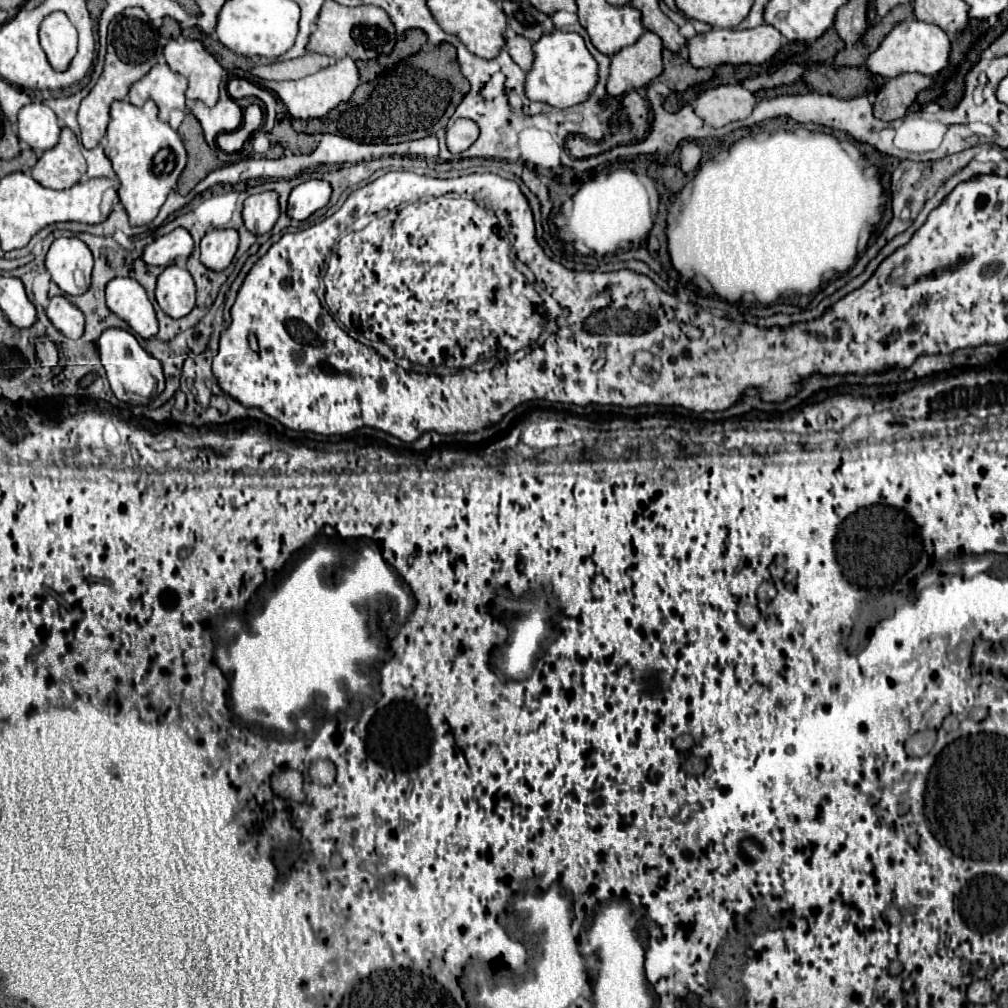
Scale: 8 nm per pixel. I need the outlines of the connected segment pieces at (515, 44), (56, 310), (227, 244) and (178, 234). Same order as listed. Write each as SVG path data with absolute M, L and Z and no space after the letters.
M510 33L506 37L506 51L508 55L512 57L512 61L516 65L520 65L524 71L528 71L532 67L532 59L534 59L534 53L532 53L532 45L530 41L524 37L524 35L514 35Z
M52 297L48 307L46 307L46 315L54 323L54 327L58 331L62 331L66 337L70 337L70 339L80 339L82 337L84 315L66 297Z
M214 229L208 231L200 241L202 263L212 271L226 269L238 249L238 231L236 229Z
M178 227L172 233L156 239L144 249L144 263L148 265L170 265L176 259L188 259L194 251L194 239L192 235L184 229Z

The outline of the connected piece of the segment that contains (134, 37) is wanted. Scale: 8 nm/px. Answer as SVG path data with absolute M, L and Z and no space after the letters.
M130 7L116 15L116 19L108 27L108 53L104 71L92 91L82 99L78 111L82 145L86 149L96 147L106 135L106 125L110 121L110 103L116 99L126 99L130 85L142 79L152 69L152 65L158 63L158 59L162 59L162 45L156 29L150 25L148 15L140 7Z

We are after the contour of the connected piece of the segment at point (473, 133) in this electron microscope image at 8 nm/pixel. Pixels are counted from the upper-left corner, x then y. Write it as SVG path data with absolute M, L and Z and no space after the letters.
M456 119L446 129L446 145L450 153L466 151L478 139L478 125L472 119Z

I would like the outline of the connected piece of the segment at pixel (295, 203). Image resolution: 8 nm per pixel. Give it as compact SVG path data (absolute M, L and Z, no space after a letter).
M324 179L304 181L298 187L294 187L290 193L288 215L296 221L304 221L314 211L322 209L330 201L330 195L332 195L332 187Z

